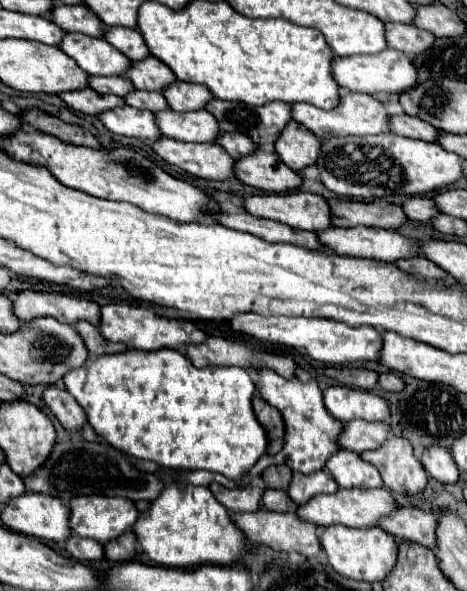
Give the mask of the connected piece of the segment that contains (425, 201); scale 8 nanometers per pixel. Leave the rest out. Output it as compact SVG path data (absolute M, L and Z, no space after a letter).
M411 197L409 201L403 203L403 209L409 219L419 221L419 223L429 223L433 217L441 215L433 197Z

